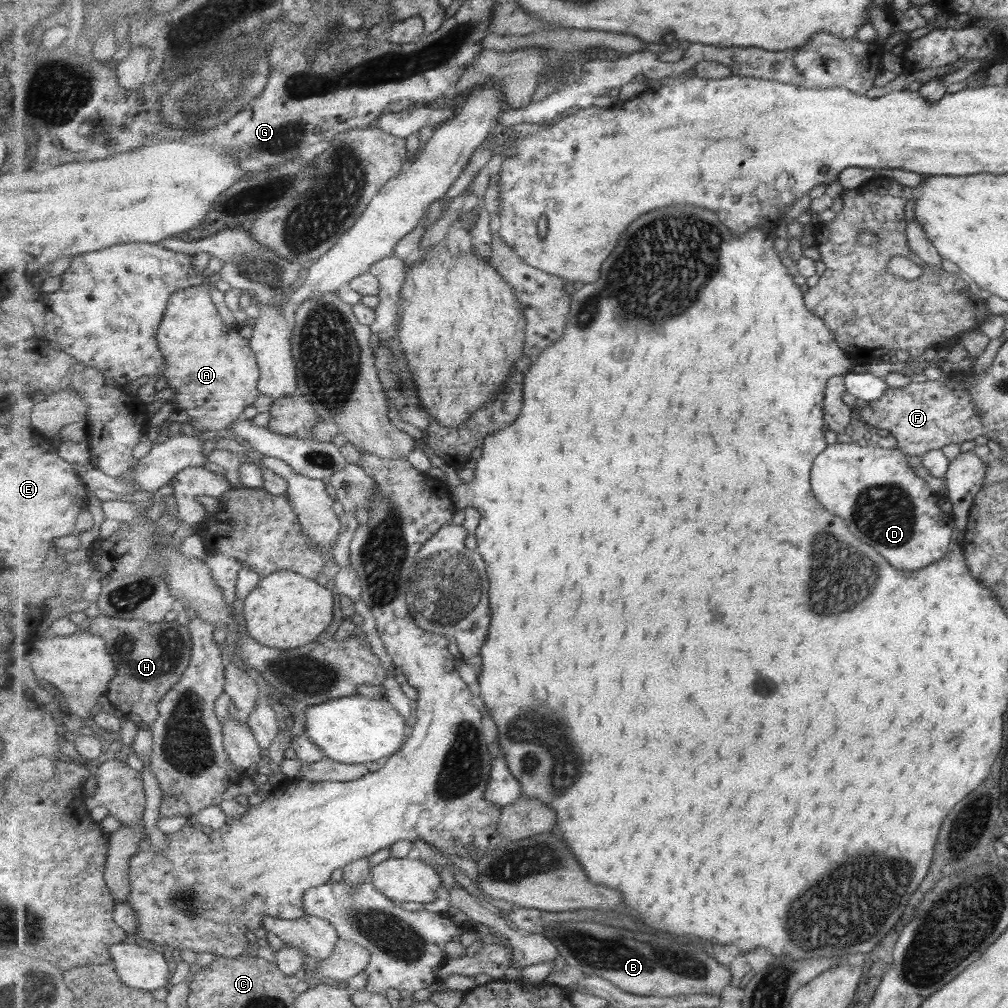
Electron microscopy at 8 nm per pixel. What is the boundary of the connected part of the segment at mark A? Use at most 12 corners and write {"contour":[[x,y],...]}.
{"contour":[[208,285],[174,292],[163,376],[190,425],[225,430],[260,395],[250,340]]}

